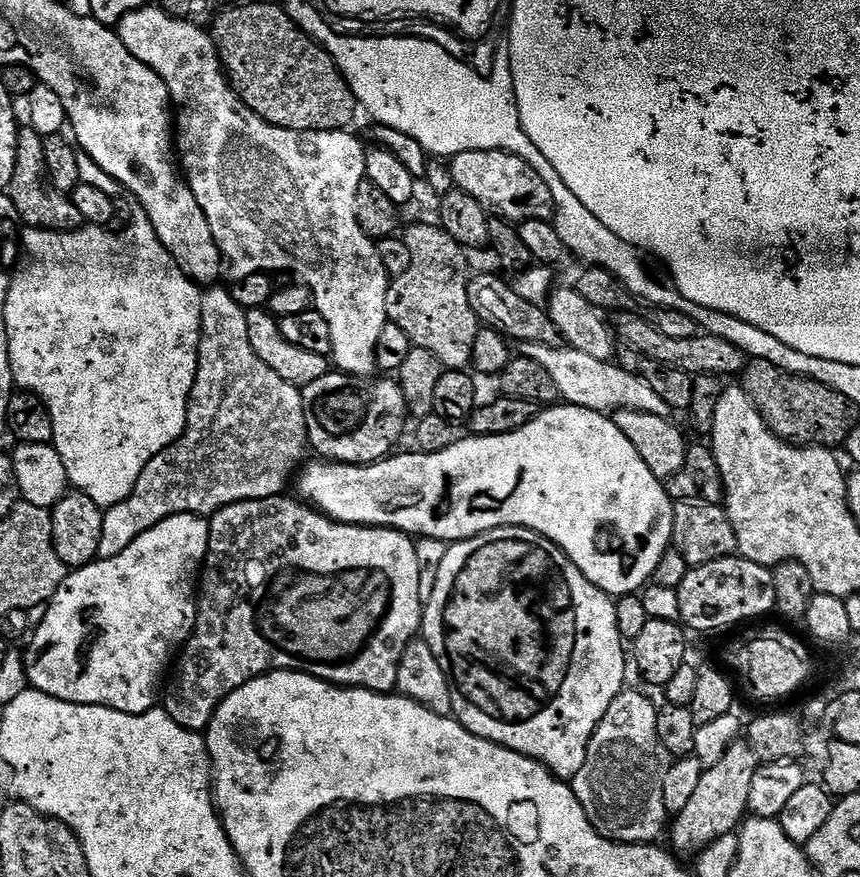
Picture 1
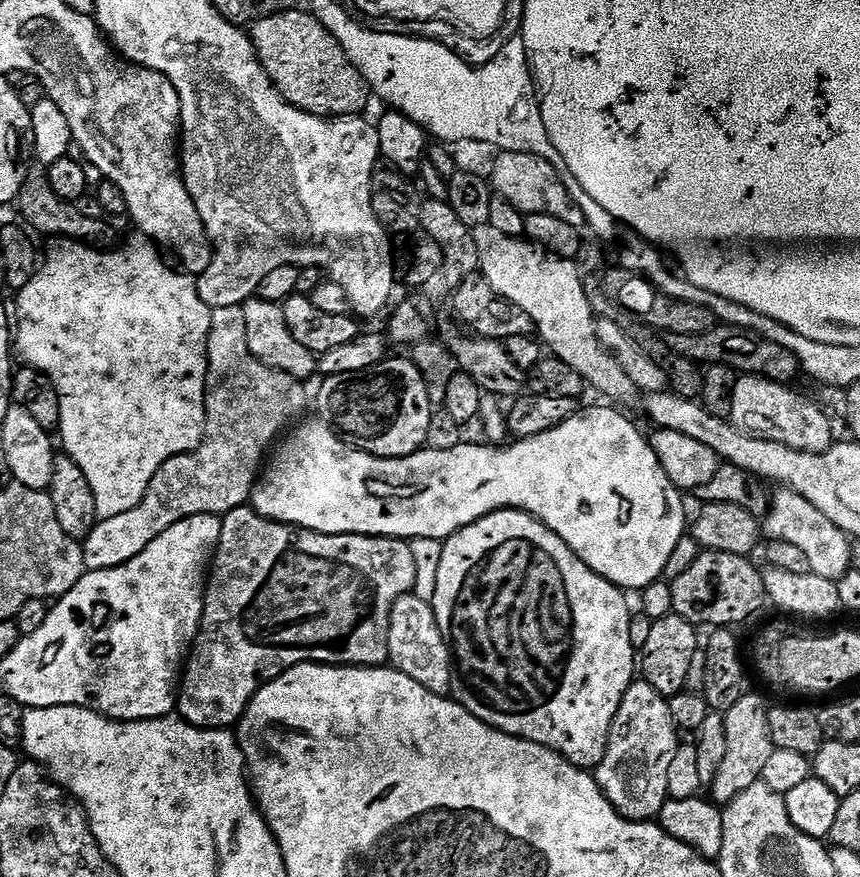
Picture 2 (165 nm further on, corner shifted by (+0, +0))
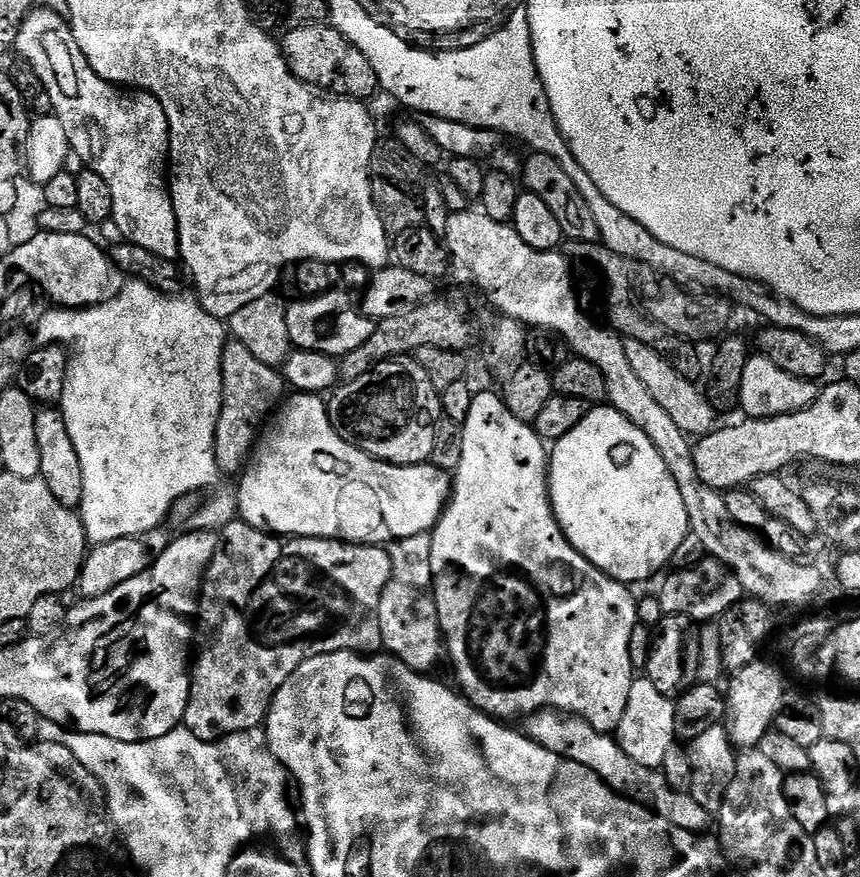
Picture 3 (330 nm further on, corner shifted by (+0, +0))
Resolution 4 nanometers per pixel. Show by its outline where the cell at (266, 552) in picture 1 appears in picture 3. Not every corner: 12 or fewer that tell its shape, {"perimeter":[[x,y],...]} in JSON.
{"perimeter":[[219,529],[183,727],[261,727],[315,656],[376,654],[375,544]]}

